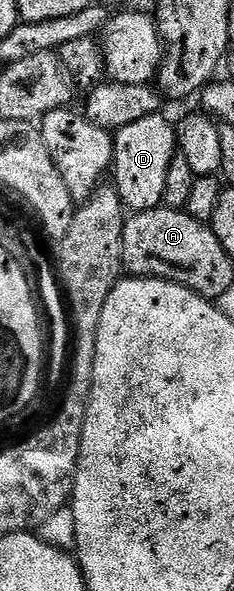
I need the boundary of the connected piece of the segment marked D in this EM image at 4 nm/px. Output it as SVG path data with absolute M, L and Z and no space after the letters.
M159 113L140 118L130 125L115 130L114 136L114 161L112 164L112 186L122 199L123 208L127 212L153 211L156 207L163 206L164 181L168 177L168 165L172 165L172 157L178 151L178 132L173 122L165 119L165 114Z

